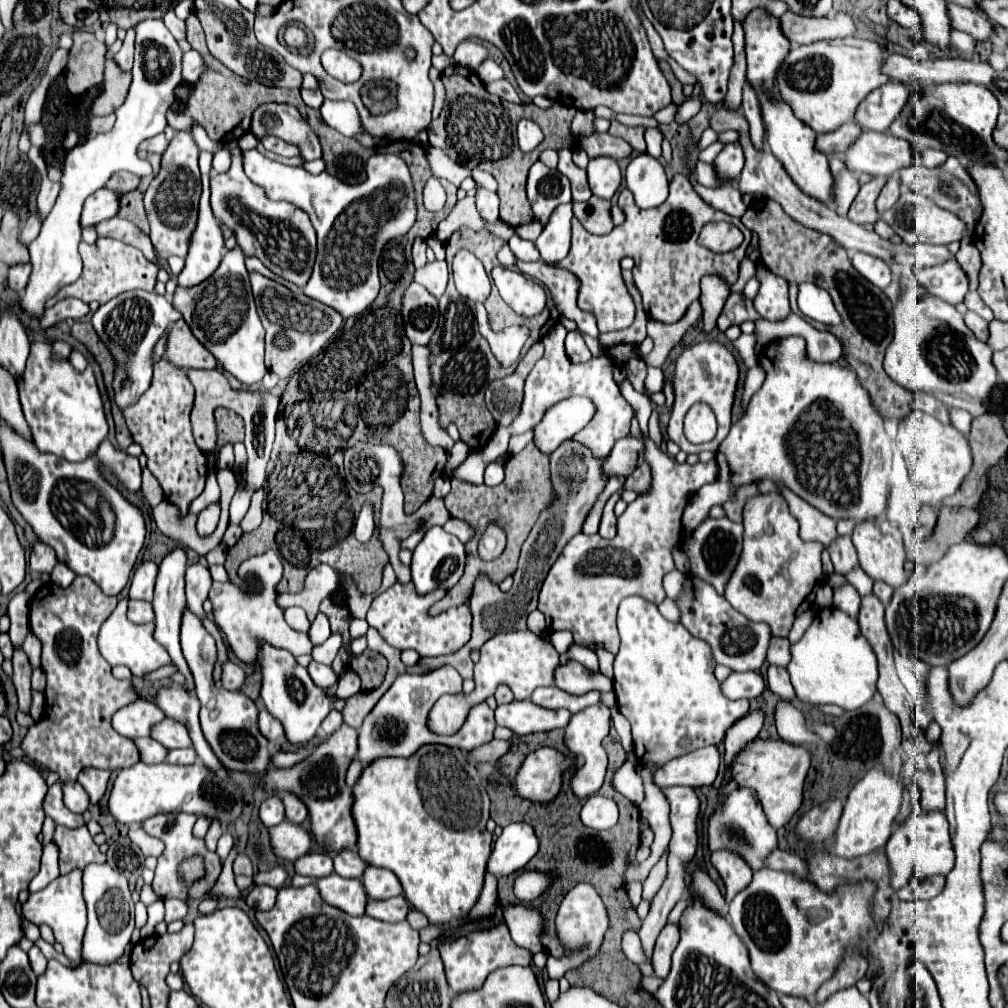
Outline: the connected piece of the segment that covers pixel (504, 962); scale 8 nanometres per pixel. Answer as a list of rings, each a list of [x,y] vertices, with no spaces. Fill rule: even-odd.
[[[497,922],[489,928],[473,930],[467,936],[461,936],[453,942],[443,942],[439,946],[439,952],[441,952],[443,964],[445,964],[447,982],[451,986],[453,996],[459,996],[459,994],[471,992],[471,990],[479,990],[483,986],[485,978],[501,966],[511,966],[511,964],[531,966],[531,962],[533,962],[533,954],[513,942],[505,922]]]

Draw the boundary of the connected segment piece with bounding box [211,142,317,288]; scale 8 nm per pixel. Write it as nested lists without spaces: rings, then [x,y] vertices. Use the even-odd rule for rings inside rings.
[[[229,142],[233,152],[233,164],[225,174],[211,176],[211,208],[219,222],[229,226],[237,236],[239,248],[245,256],[257,256],[277,276],[303,288],[313,272],[317,238],[309,216],[287,200],[271,200],[265,190],[253,184],[241,166],[241,150],[237,142]],[[237,202],[237,206],[233,206]]]

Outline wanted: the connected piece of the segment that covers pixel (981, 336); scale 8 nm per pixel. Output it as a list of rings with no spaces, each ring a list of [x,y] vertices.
[[[967,312],[965,314],[965,324],[969,326],[969,330],[973,330],[973,334],[977,336],[977,340],[981,340],[981,342],[987,344],[987,340],[989,340],[989,324],[981,316],[977,316],[973,312]]]

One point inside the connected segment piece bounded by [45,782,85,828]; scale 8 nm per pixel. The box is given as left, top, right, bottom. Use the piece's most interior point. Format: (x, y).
(54, 806)

